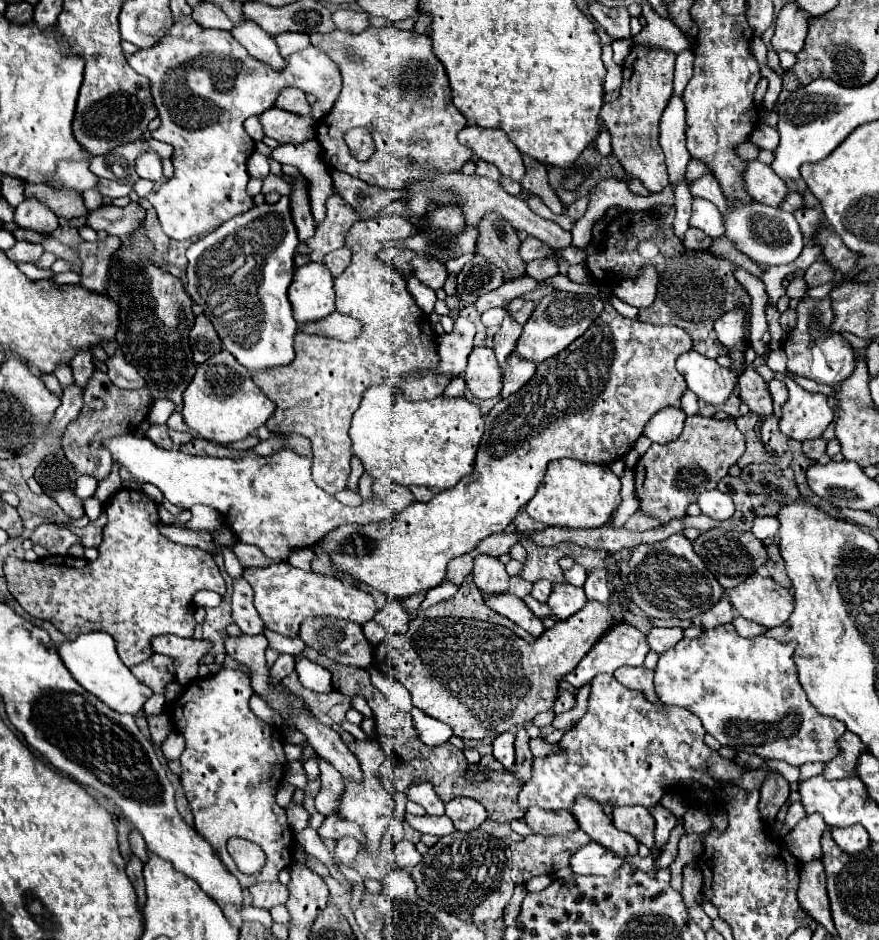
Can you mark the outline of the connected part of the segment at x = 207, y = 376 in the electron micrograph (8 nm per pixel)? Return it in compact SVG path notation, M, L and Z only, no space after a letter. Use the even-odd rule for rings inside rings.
M219 351L207 363L197 367L197 373L183 393L183 419L191 431L211 443L233 443L241 441L257 431L275 411L275 403L255 387L249 379L249 371L231 357L227 351Z

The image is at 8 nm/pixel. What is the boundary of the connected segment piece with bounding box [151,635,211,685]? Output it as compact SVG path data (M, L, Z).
M159 635L151 641L151 645L155 653L175 659L177 681L181 685L189 685L197 677L199 661L211 649L211 643L205 639L183 639L177 635Z

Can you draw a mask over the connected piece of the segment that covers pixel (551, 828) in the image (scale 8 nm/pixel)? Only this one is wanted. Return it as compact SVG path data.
M531 807L531 809L527 809L525 823L535 833L541 833L541 835L565 835L569 831L579 829L577 819L565 809L561 809L561 811L547 811L547 809Z

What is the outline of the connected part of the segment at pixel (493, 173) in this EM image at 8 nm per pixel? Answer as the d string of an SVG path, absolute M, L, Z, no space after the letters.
M477 159L475 167L477 167L477 169L475 169L475 175L479 175L479 177L489 177L489 179L493 179L493 181L499 181L499 177L501 177L499 169L497 169L495 165L487 163L487 161L481 161L481 159Z

